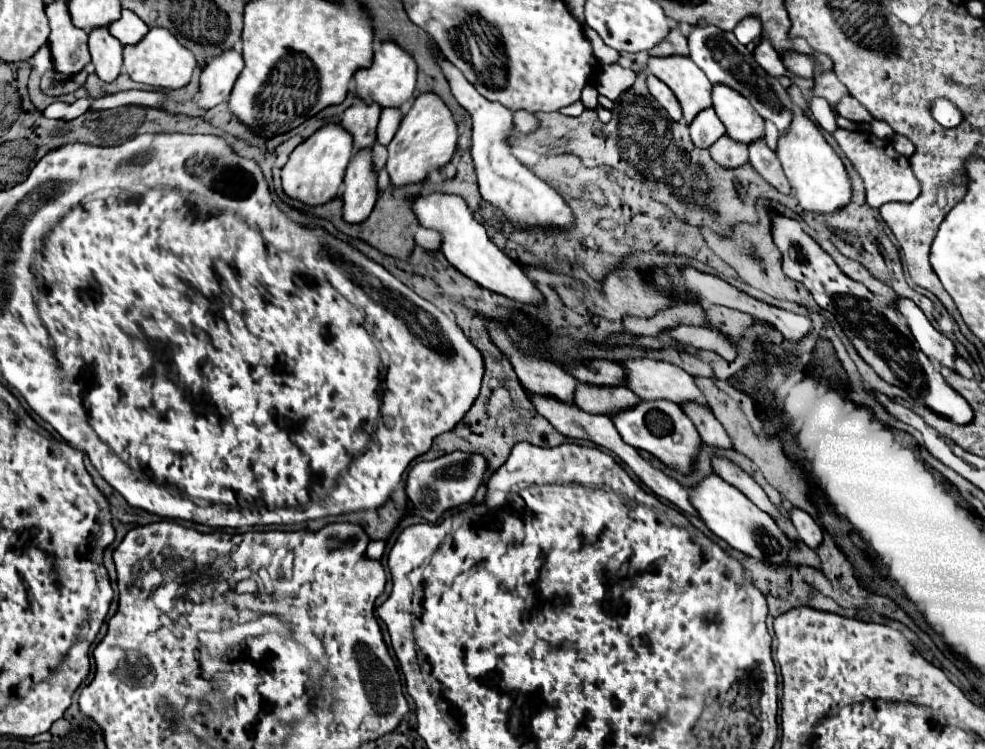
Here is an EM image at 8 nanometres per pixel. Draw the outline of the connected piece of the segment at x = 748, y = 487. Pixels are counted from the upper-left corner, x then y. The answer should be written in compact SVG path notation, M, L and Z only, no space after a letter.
M715 459L713 467L719 473L719 477L723 477L729 485L733 485L735 489L739 489L749 501L753 501L761 511L769 513L777 521L777 517L779 517L777 507L767 499L765 491L753 481L753 477L749 477L745 471L741 471L737 465L733 465L727 459Z

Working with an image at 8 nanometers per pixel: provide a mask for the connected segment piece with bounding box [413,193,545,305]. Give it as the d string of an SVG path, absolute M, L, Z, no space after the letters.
M431 193L427 197L415 199L413 211L417 213L417 219L423 227L435 229L443 235L443 249L441 249L443 255L465 277L473 279L475 283L479 283L481 287L485 287L489 291L509 297L513 301L521 301L525 305L545 305L545 297L537 289L537 285L533 281L529 281L529 277L523 273L523 269L487 237L485 227L475 221L473 213L465 205L465 201L461 201L461 197Z

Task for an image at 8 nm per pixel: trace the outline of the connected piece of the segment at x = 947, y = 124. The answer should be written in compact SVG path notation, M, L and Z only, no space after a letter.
M935 99L933 101L933 107L931 107L931 117L945 129L951 129L951 127L957 127L963 119L961 111L947 99Z

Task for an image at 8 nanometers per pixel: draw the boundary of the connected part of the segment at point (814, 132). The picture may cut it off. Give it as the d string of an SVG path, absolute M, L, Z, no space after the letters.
M793 113L793 125L791 125L789 133L779 139L777 157L793 187L793 195L797 197L799 205L805 211L819 213L819 215L831 215L837 209L843 209L851 203L853 191L851 191L849 173L847 173L841 157L823 139L821 131L809 117L801 115L801 113Z

